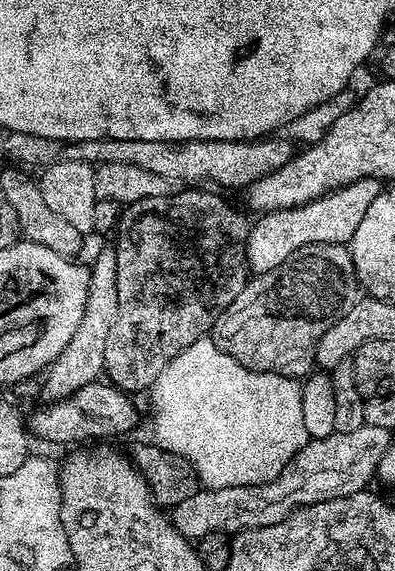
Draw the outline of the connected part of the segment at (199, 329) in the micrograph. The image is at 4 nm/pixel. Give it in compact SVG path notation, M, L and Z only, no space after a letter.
M182 187L168 195L140 199L121 210L120 220L116 226L118 242L114 241L112 245L116 255L116 291L119 297L119 307L117 308L116 321L112 325L111 331L108 332L108 339L105 340L103 367L109 384L115 385L124 393L134 395L137 394L137 389L146 391L154 386L160 371L164 371L164 367L168 367L168 363L172 363L172 359L176 359L176 355L180 355L180 351L184 351L184 347L192 347L192 343L207 336L213 330L218 316L230 306L232 299L236 299L236 295L240 295L240 291L244 291L248 280L246 244L252 224L251 218L246 218L247 214L241 208L238 210L232 202L225 201L221 197L221 195L223 196L221 192L218 192L219 194L209 193L206 189L209 188Z

